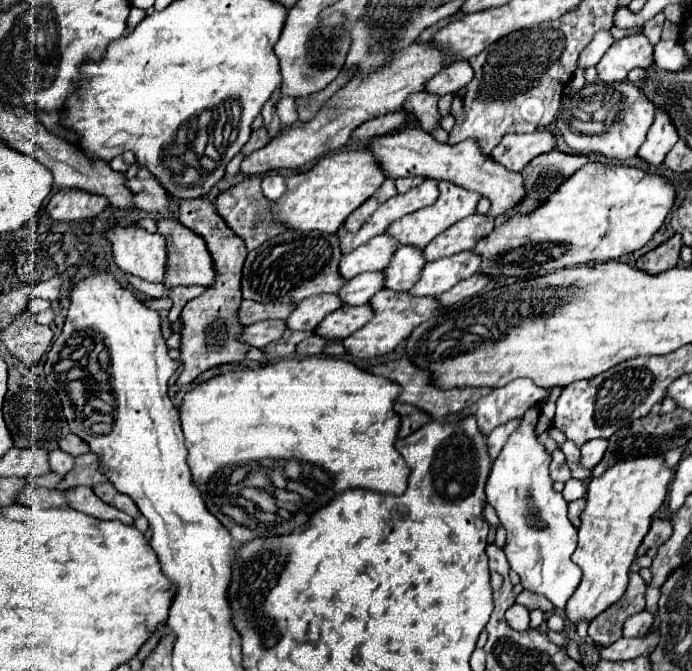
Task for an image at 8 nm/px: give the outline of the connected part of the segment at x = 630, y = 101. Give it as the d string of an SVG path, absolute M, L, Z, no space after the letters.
M622 81L618 85L584 85L578 93L570 95L562 113L556 117L556 125L566 141L578 153L602 153L618 161L634 157L640 145L646 141L646 133L654 121L654 103L632 83Z

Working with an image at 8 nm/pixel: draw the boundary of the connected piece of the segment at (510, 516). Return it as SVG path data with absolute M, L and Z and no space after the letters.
M528 409L524 413L520 427L512 433L502 453L494 461L486 483L486 499L496 509L500 523L504 523L506 527L508 539L504 545L504 553L508 557L510 567L520 575L522 587L544 595L556 608L564 609L582 579L582 570L571 560L571 555L576 549L576 527L568 519L568 503L560 493L552 489L552 479L548 475L548 463L552 461L552 457L536 441L534 435L538 415L540 415L538 409Z

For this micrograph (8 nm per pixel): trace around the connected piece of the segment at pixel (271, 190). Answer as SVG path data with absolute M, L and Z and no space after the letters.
M266 175L262 179L262 191L272 201L280 199L286 193L286 177L284 175Z

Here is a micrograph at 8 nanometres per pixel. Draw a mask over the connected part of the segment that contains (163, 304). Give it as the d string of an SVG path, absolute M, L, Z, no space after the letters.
M166 297L164 299L148 299L148 305L160 313L162 325L164 325L164 321L168 319L168 311L170 311L170 299L166 299Z

